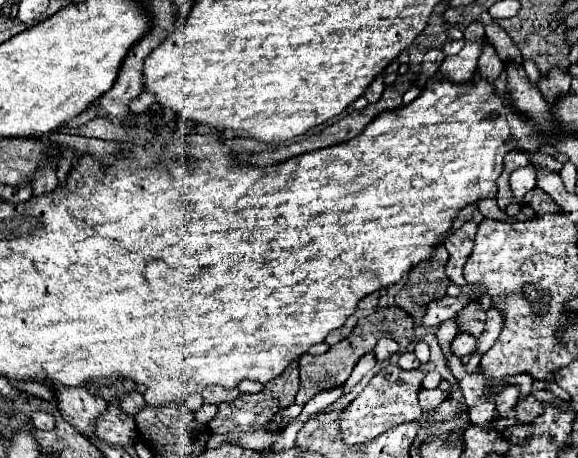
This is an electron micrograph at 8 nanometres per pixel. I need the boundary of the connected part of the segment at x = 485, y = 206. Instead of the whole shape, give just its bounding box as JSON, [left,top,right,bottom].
[478,199,516,221]

